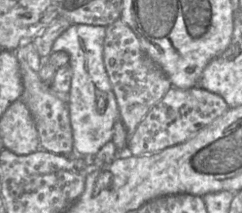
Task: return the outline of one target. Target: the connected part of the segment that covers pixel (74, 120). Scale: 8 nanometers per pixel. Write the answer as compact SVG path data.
M73 24L54 42L52 52L66 52L73 70L68 106L77 155L92 158L113 137L113 126L120 113L103 58L106 27Z

